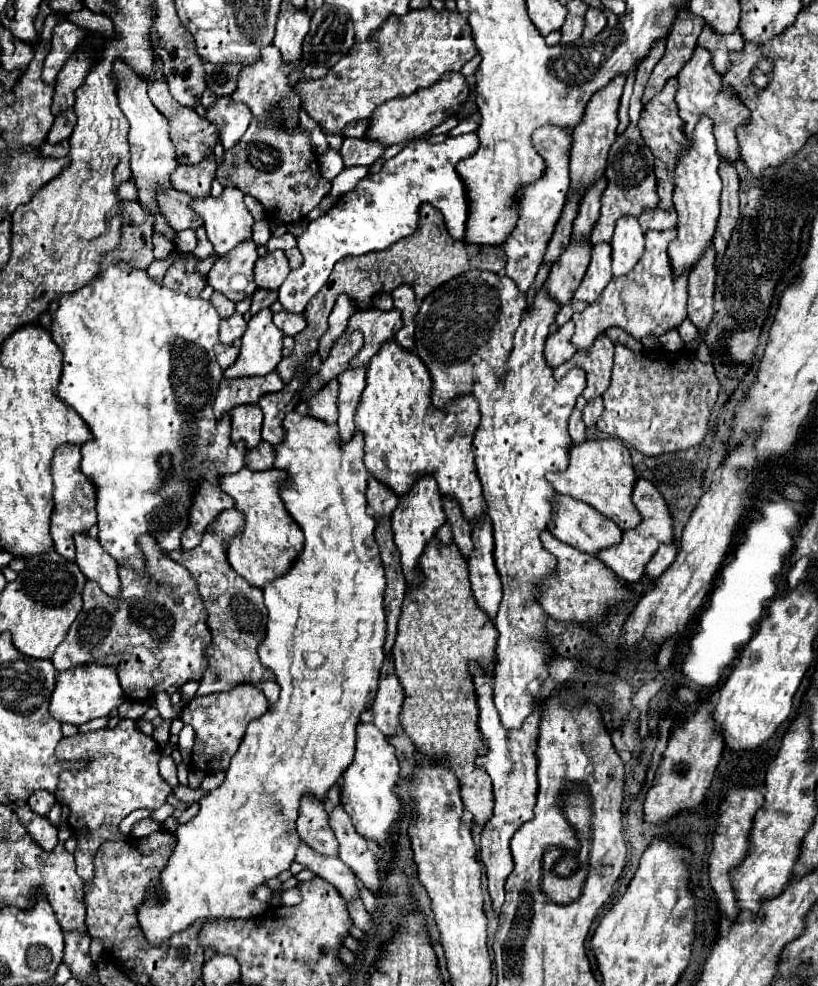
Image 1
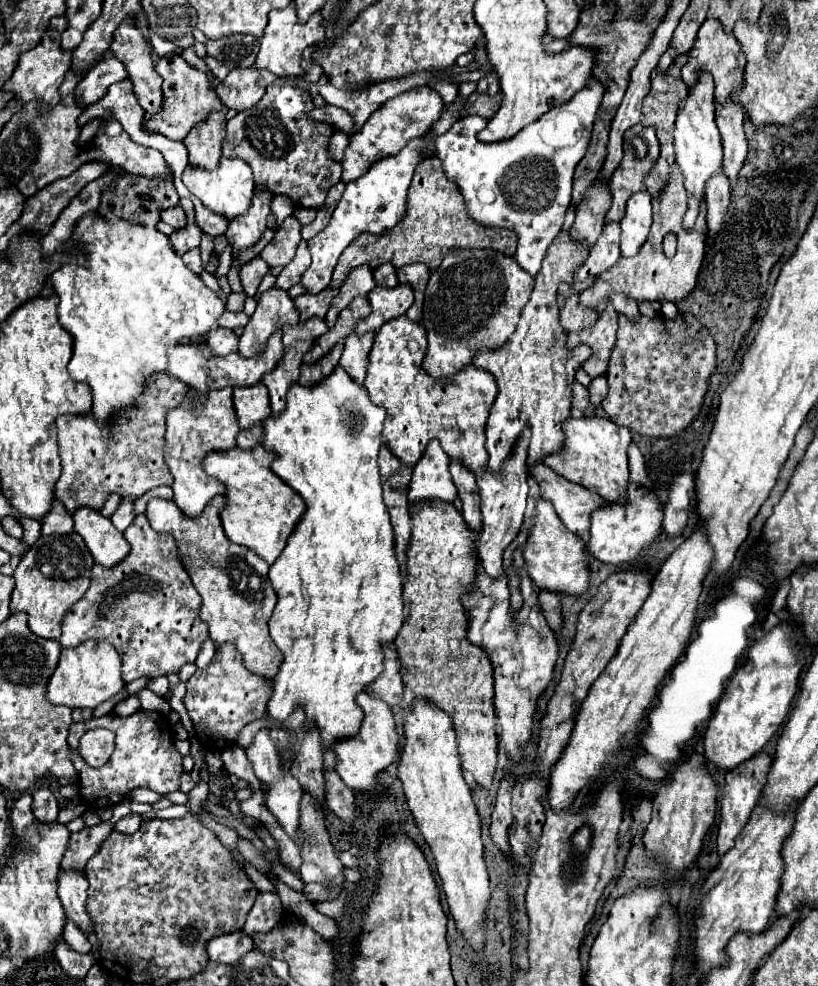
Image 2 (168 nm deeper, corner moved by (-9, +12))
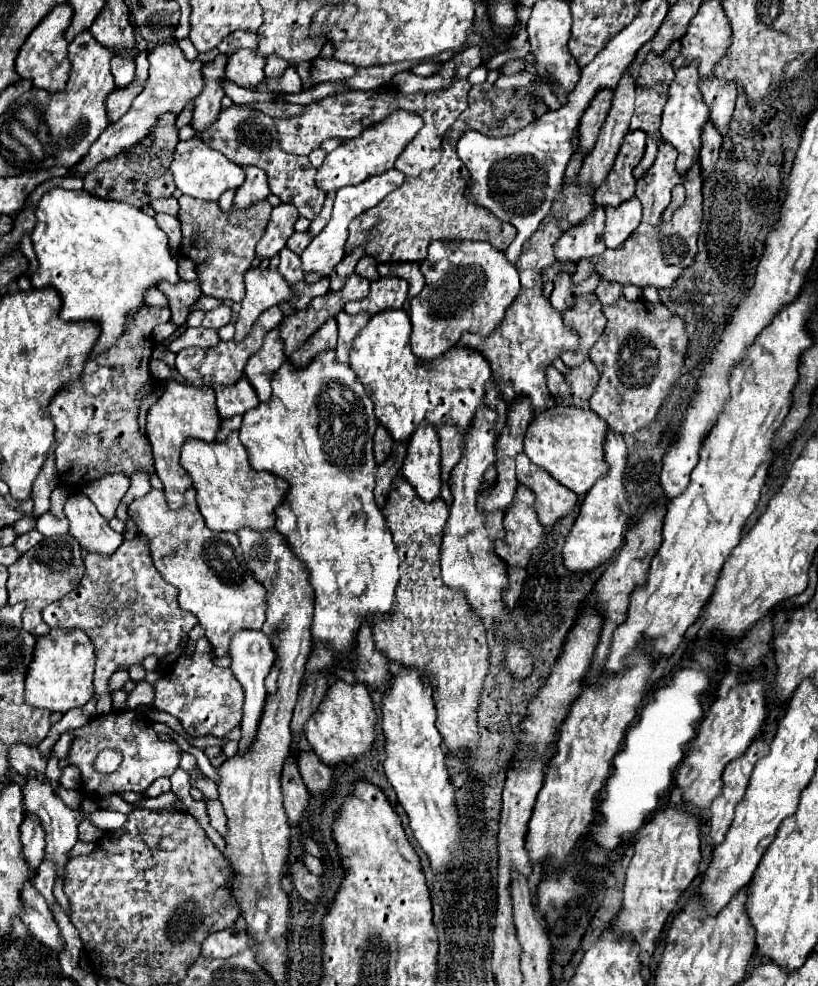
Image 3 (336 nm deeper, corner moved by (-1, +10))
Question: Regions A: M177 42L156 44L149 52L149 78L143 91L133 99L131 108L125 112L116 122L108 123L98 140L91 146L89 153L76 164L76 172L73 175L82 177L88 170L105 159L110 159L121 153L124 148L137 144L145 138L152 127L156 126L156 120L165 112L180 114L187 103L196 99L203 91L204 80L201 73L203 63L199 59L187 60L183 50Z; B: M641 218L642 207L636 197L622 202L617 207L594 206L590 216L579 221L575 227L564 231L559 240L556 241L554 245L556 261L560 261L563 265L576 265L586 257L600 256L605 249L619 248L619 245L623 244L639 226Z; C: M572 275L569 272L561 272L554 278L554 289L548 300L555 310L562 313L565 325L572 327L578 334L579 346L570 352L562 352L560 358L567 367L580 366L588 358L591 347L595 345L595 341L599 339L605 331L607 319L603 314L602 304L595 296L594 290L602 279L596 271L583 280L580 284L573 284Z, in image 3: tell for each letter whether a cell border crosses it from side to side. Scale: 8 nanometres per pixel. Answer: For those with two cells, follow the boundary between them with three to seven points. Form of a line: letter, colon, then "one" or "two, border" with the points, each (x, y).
A: one
B: two, border (604, 207), (605, 218), (601, 237), (606, 248)
C: two, border (593, 293), (579, 294), (562, 313)

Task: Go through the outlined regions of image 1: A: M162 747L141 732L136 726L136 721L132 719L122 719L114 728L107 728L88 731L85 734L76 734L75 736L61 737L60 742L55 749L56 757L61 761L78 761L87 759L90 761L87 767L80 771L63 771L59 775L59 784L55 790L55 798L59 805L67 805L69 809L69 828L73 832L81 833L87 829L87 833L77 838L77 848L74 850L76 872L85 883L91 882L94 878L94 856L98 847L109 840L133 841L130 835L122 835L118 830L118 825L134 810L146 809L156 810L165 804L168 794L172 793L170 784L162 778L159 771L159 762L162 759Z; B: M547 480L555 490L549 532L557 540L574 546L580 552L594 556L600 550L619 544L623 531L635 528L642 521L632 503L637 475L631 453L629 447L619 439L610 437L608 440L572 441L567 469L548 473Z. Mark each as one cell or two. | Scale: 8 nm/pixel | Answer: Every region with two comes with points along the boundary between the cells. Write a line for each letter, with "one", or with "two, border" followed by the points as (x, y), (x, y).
A: one
B: two, border (555, 493), (563, 493), (589, 503), (609, 517), (622, 531)

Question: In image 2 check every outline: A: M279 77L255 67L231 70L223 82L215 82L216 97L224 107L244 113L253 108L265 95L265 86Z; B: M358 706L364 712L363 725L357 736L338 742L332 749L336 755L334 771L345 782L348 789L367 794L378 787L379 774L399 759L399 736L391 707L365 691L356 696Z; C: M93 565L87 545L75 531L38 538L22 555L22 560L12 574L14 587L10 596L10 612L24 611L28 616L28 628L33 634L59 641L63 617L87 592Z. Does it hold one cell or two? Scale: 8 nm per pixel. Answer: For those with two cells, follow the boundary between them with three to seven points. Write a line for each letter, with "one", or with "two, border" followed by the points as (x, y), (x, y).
A: one
B: one
C: one

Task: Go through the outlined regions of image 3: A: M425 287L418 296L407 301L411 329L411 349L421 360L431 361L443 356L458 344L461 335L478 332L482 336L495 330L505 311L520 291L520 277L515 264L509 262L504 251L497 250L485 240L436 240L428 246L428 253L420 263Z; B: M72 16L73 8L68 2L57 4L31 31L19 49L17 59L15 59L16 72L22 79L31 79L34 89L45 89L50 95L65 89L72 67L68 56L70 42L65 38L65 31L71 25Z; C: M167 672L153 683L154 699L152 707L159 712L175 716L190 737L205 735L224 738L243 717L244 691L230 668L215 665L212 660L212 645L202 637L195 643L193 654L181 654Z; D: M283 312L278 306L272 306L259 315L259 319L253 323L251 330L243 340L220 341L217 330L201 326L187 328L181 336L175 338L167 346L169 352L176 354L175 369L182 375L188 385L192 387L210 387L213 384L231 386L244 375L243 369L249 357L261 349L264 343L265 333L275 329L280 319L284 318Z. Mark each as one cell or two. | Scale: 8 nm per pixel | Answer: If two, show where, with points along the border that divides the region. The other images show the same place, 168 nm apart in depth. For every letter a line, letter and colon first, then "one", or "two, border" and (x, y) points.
A: one
B: one
C: one
D: two, border (219, 340), (214, 346), (183, 347), (176, 355)

